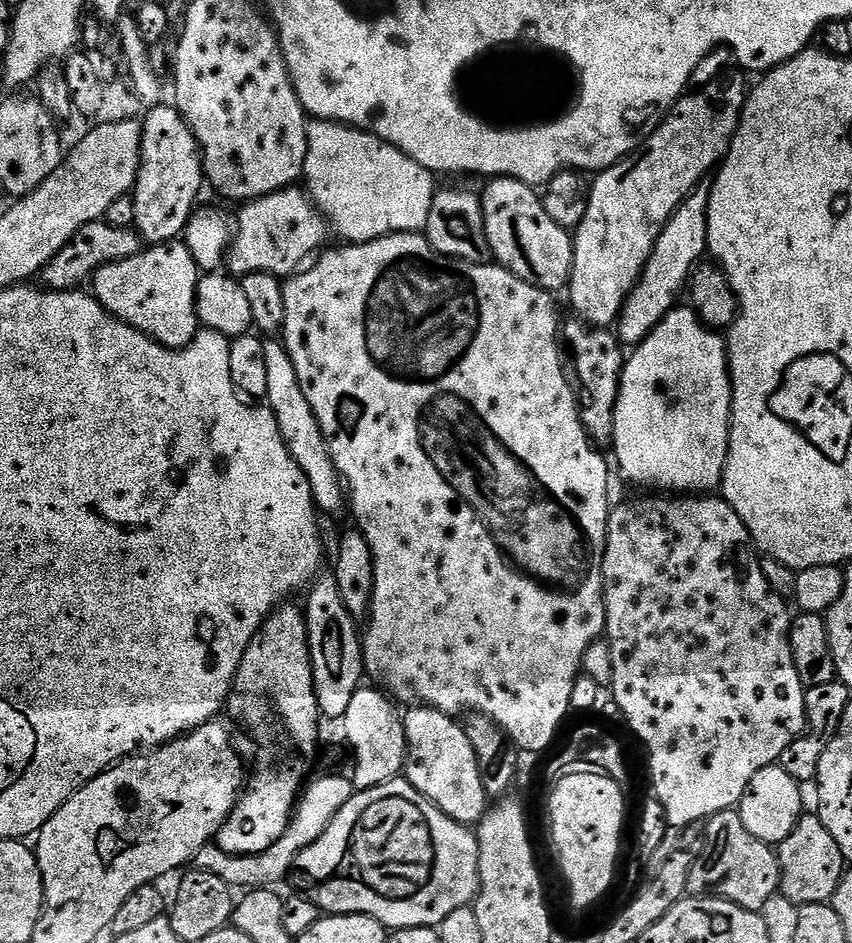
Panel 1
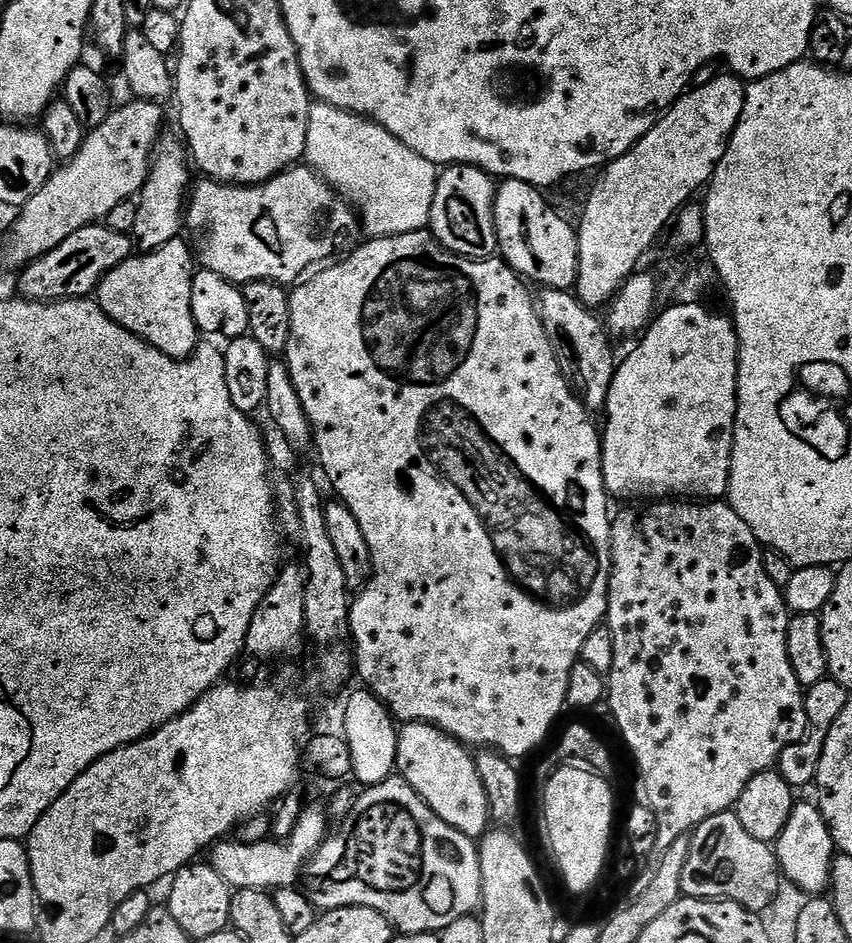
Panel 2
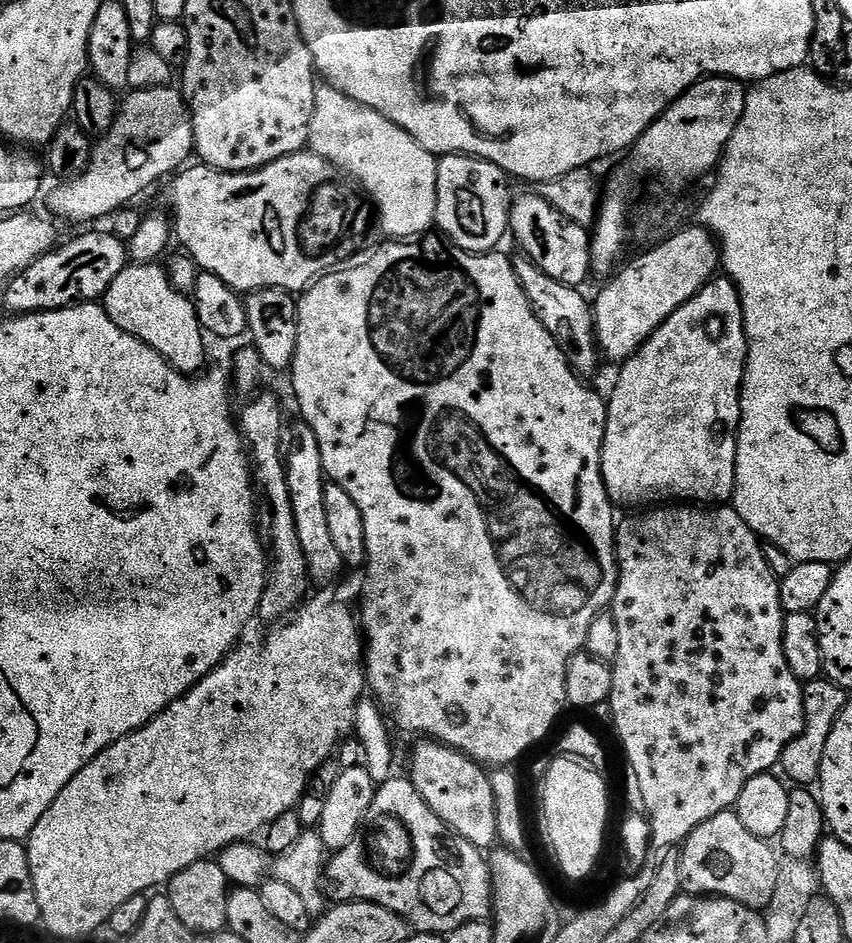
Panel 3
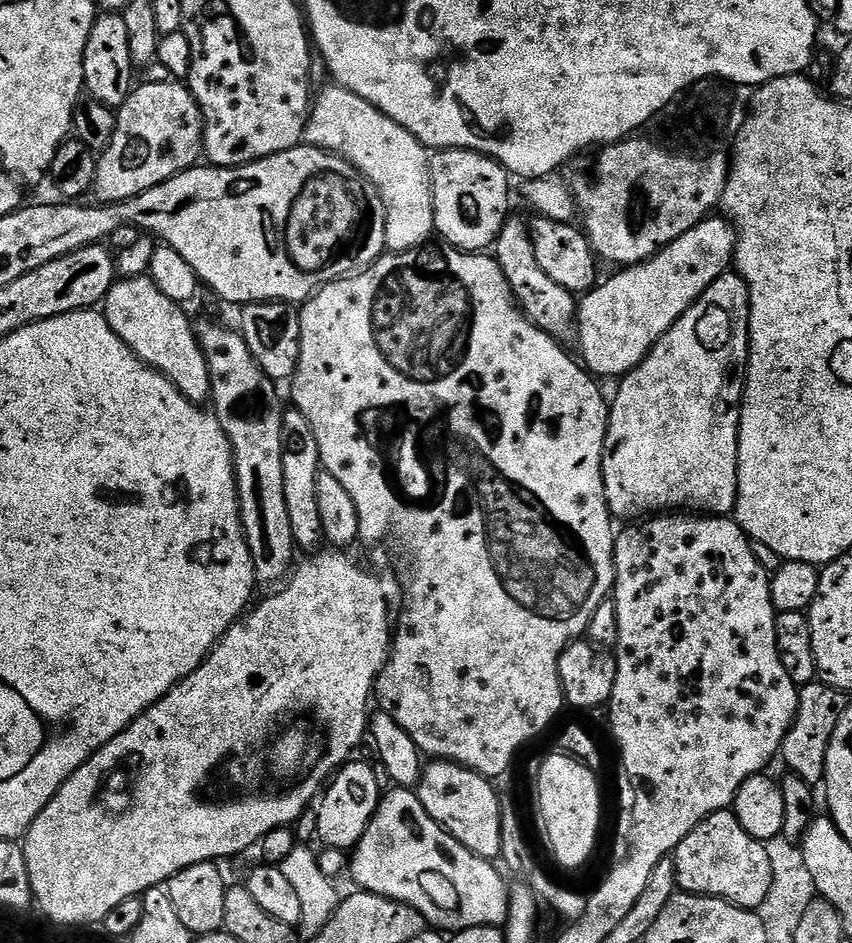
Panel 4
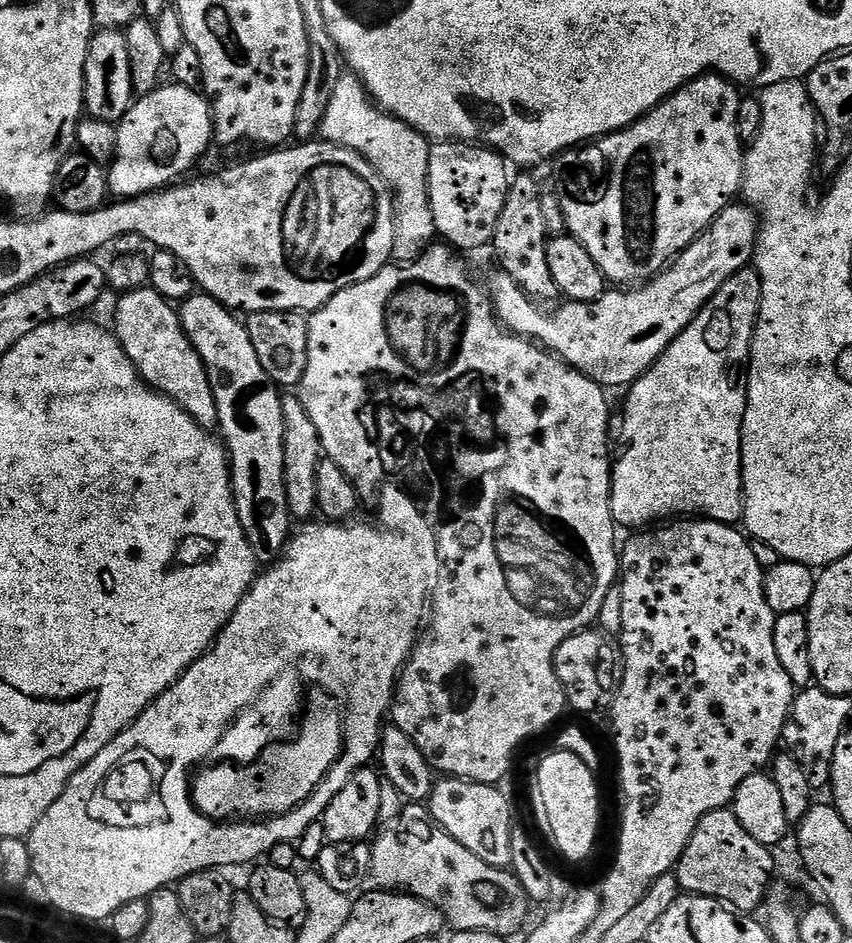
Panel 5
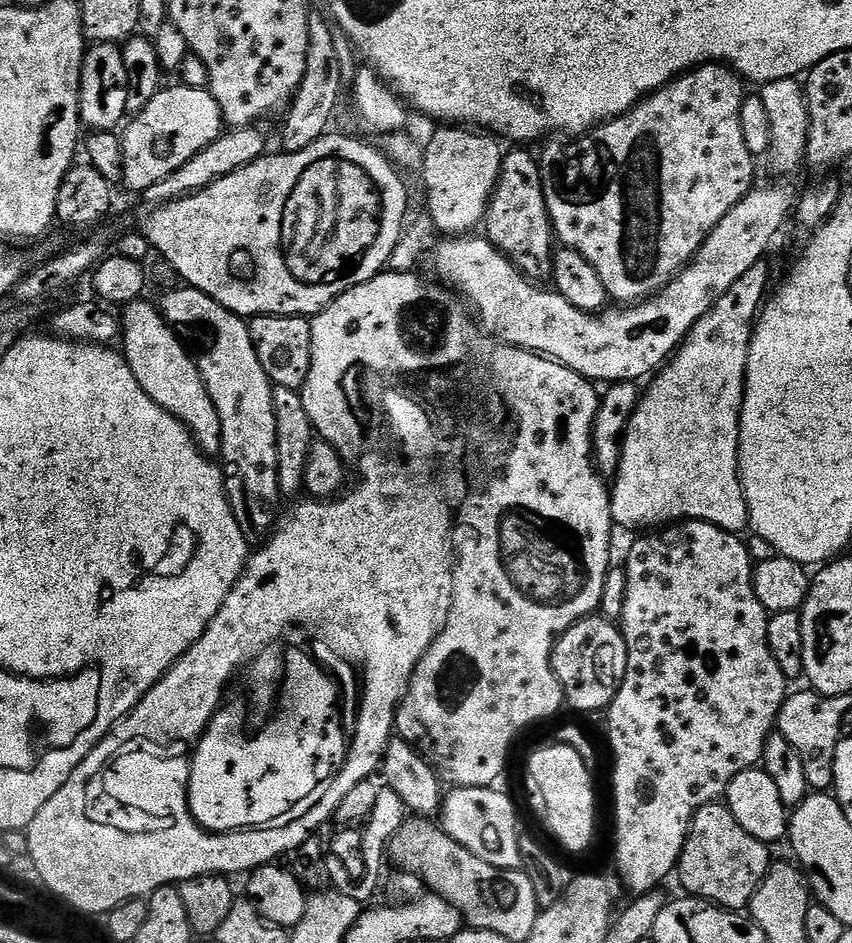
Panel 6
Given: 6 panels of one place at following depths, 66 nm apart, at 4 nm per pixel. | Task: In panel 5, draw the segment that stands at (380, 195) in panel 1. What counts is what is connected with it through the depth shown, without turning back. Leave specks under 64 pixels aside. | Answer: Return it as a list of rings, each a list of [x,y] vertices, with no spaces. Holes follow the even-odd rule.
[[[351,70],[341,71],[334,94],[320,120],[318,136],[330,144],[341,144],[343,148],[362,154],[362,158],[370,161],[391,188],[396,205],[393,261],[412,260],[437,239],[428,193],[429,137],[377,107],[364,91],[364,83]]]

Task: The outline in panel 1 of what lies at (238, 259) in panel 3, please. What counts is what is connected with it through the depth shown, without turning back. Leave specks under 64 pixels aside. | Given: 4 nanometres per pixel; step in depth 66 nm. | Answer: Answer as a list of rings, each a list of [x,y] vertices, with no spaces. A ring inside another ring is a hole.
[[[300,186],[249,200],[241,208],[244,209],[240,212],[240,221],[235,221],[231,247],[226,255],[227,271],[236,278],[251,272],[269,272],[287,278],[305,263],[303,260],[311,252],[319,253],[325,247],[324,239],[330,236],[327,220]]]

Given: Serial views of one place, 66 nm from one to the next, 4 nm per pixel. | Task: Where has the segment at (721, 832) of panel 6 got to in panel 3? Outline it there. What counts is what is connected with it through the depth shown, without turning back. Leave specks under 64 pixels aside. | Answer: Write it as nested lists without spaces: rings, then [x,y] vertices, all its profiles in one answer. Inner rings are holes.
[[[735,810],[714,814],[714,818],[695,828],[680,848],[680,887],[689,896],[732,900],[747,908],[763,910],[774,895],[779,874],[777,853],[772,852],[772,846],[769,841],[750,834],[750,830],[742,826],[742,818],[738,818]]]

